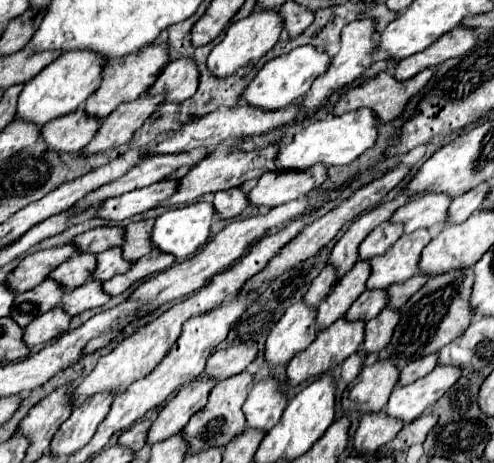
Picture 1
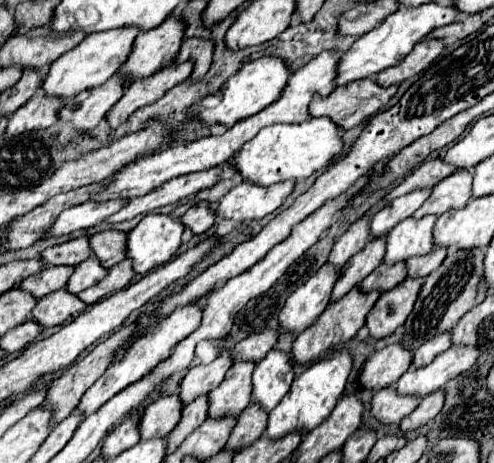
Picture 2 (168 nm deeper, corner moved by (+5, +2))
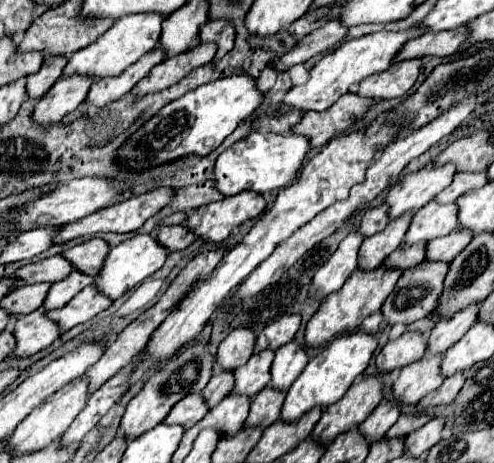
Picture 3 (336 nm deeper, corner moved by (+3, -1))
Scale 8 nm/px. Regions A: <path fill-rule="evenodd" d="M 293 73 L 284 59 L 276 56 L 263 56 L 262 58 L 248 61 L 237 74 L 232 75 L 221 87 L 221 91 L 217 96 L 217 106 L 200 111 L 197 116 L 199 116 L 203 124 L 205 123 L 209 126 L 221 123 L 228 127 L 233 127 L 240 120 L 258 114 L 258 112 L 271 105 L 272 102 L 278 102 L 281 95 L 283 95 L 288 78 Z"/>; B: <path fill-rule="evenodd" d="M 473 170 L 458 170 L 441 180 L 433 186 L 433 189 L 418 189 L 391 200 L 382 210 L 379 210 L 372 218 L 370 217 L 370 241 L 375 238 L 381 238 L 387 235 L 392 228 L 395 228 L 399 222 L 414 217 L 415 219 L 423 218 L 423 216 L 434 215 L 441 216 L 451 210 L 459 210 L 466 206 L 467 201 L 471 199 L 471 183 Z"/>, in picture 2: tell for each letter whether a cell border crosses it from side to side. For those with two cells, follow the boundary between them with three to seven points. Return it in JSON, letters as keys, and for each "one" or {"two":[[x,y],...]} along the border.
{"A":"one","B":{"two":[[431,189],[429,195],[412,214],[413,216]]}}

